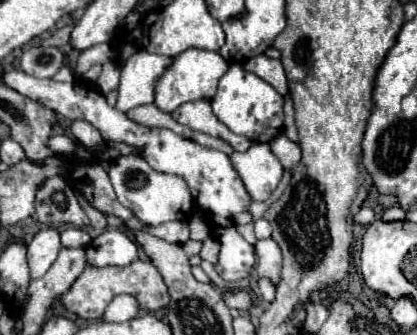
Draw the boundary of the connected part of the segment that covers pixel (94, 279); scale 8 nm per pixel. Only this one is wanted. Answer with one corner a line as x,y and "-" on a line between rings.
136,259
132,261
130,265
126,267
86,267
82,271
82,275
74,281
74,285
70,287
68,293
62,295
62,303
68,311
76,313
78,317
84,317
84,319
100,319
104,315
104,309
108,307
108,303
116,297
116,295
122,295
122,293
130,293
138,299
140,307
144,311
158,311
162,307
168,305
170,297
168,297
168,289
158,273
158,269
150,263
150,261
142,261
142,259

